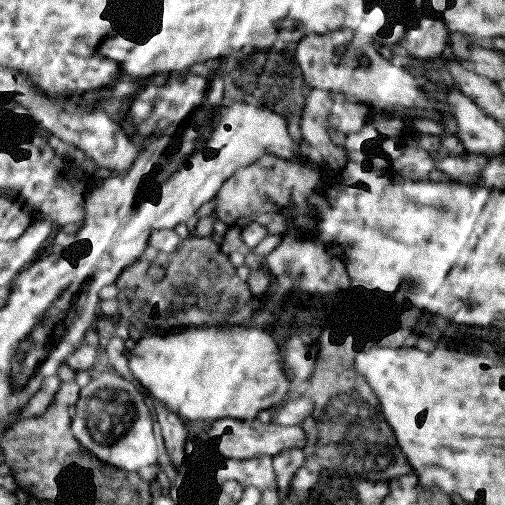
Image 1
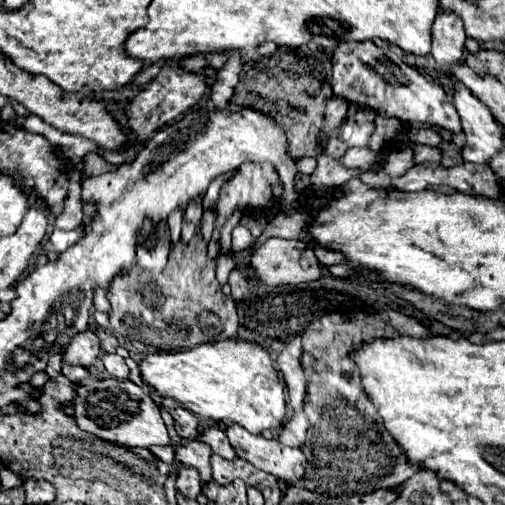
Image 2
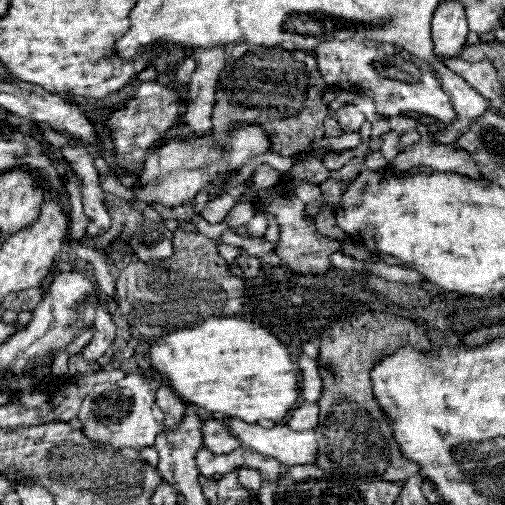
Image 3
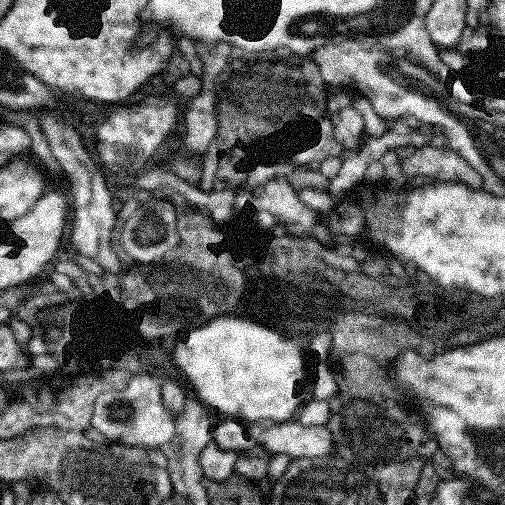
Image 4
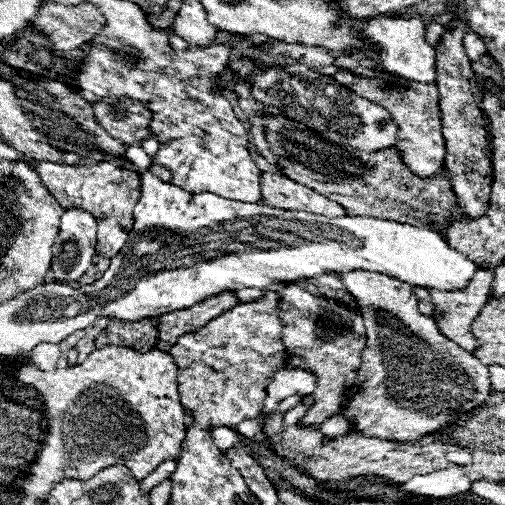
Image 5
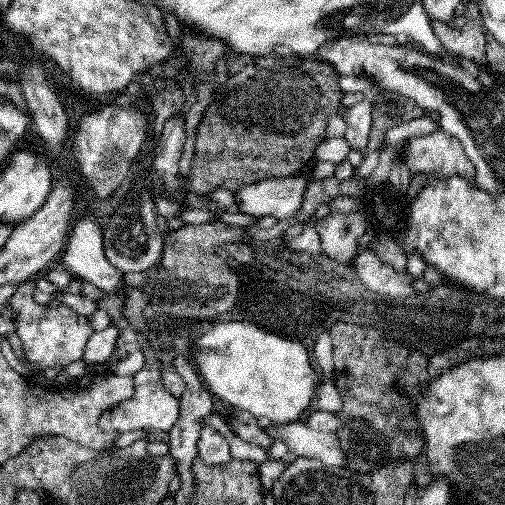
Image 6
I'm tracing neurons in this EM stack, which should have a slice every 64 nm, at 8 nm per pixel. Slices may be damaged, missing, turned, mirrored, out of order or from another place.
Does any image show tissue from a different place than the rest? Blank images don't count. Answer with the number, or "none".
5

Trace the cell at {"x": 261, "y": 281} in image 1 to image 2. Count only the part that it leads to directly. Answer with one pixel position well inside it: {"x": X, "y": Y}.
{"x": 239, "y": 288}

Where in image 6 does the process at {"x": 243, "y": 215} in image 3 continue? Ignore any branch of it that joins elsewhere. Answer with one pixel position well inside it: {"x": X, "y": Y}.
{"x": 222, "y": 196}

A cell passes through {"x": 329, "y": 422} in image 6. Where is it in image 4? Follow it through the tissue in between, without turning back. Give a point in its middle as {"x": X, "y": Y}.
{"x": 315, "y": 413}

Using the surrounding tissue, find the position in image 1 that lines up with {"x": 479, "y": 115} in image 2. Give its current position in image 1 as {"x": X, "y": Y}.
{"x": 465, "y": 104}

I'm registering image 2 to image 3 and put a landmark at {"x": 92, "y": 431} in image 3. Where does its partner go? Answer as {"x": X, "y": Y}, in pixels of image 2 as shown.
{"x": 98, "y": 425}

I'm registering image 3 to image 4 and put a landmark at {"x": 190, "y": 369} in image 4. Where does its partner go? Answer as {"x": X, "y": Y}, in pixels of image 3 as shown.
{"x": 184, "y": 365}

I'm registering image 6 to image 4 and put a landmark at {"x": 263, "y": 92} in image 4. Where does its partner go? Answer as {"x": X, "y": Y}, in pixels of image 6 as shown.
{"x": 265, "y": 98}

